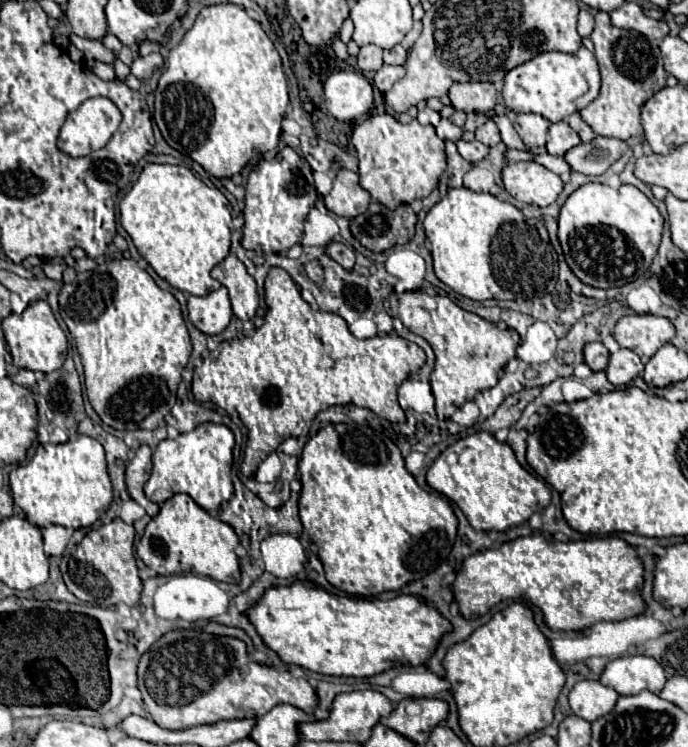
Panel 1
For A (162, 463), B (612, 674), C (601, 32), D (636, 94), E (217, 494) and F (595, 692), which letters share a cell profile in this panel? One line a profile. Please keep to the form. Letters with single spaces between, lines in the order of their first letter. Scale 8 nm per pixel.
A E
B
C D
F

